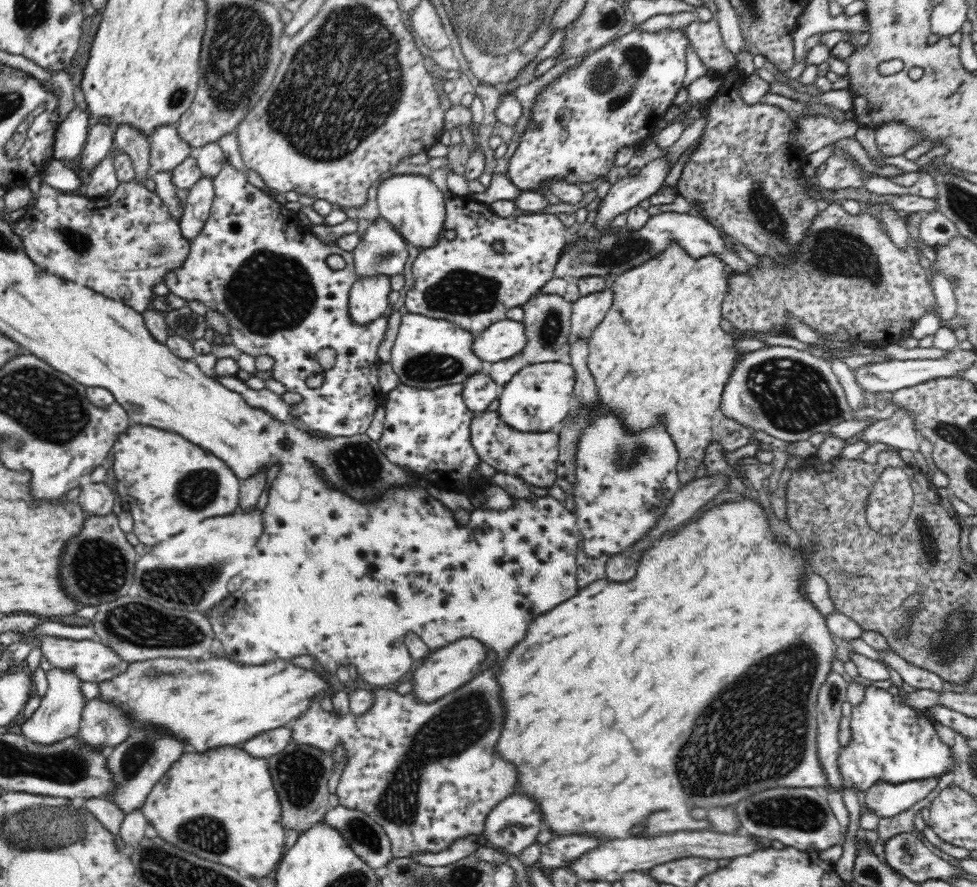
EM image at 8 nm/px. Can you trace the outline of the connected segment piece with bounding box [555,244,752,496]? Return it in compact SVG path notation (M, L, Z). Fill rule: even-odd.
M672 244L660 256L616 276L615 281L609 284L614 295L613 305L588 338L589 353L586 362L590 376L594 379L598 398L592 408L587 408L580 402L575 414L568 416L557 433L555 484L566 495L572 496L574 492L576 453L581 434L596 415L616 415L628 435L662 423L678 449L676 471L680 488L695 479L697 468L704 458L704 450L710 442L719 442L727 452L738 450L750 442L752 430L736 420L726 418L720 409L724 384L734 370L732 366L736 364L738 354L741 354L733 346L735 338L720 328L720 310L724 294L728 290L729 272L732 271L716 256L695 260L680 245Z

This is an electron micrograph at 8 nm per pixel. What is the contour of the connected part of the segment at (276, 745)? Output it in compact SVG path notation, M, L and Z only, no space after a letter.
M288 725L278 727L258 734L255 738L248 740L242 750L248 752L254 758L267 759L285 750L286 746L291 743L291 739L292 731L288 729Z

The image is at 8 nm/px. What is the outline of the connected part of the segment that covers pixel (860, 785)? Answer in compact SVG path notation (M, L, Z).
M872 685L864 686L864 700L859 705L852 705L850 723L850 743L841 748L836 764L843 788L866 792L877 782L895 785L916 779L939 778L954 764L951 748L940 741L933 722L920 711L906 705L900 696L892 696L888 690L880 690Z

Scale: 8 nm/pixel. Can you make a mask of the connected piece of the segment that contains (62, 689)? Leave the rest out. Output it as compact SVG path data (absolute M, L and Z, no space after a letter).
M51 668L47 673L47 679L48 691L41 697L40 707L31 718L19 725L21 736L37 746L56 744L66 737L74 736L78 732L85 706L85 698L80 691L80 684L83 680L78 679L72 671L69 674L68 671Z

